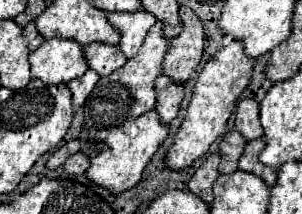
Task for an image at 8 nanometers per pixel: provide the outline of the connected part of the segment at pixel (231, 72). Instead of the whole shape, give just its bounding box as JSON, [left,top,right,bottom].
[167,40,255,170]

